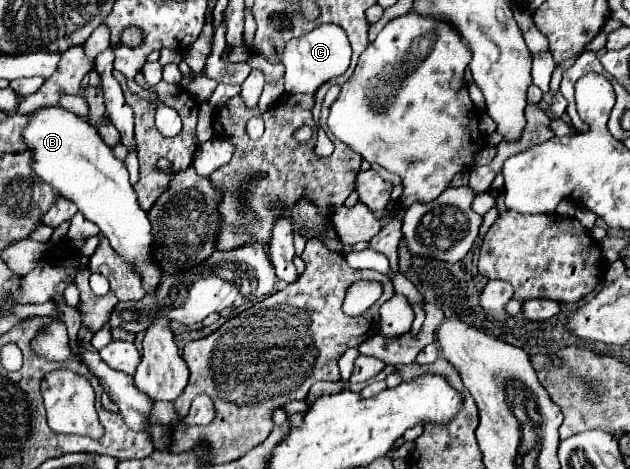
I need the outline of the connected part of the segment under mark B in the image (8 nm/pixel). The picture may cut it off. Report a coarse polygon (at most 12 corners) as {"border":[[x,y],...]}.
{"border":[[61,105],[23,129],[33,171],[155,293],[147,213],[99,129]]}

